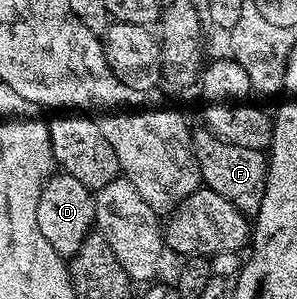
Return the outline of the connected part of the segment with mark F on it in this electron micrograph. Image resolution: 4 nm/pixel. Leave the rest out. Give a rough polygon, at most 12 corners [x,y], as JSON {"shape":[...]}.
{"shape":[[208,127],[192,133],[204,187],[255,214],[267,178],[264,151]]}

